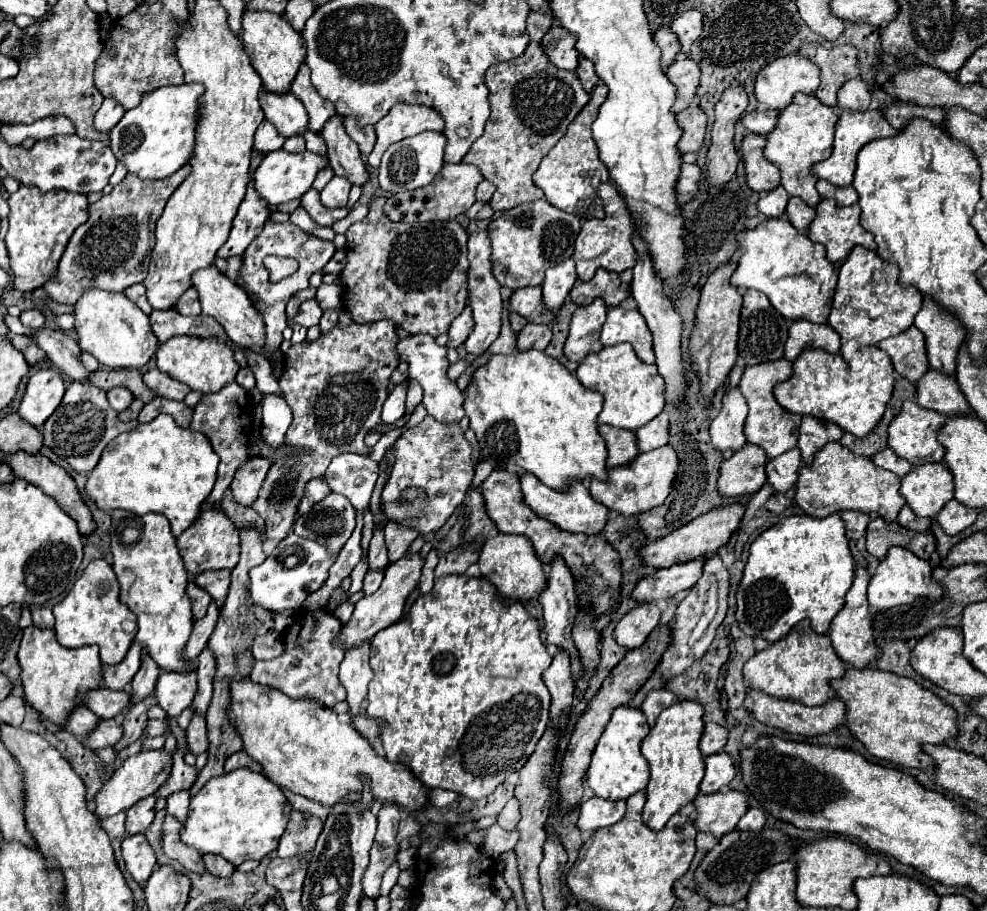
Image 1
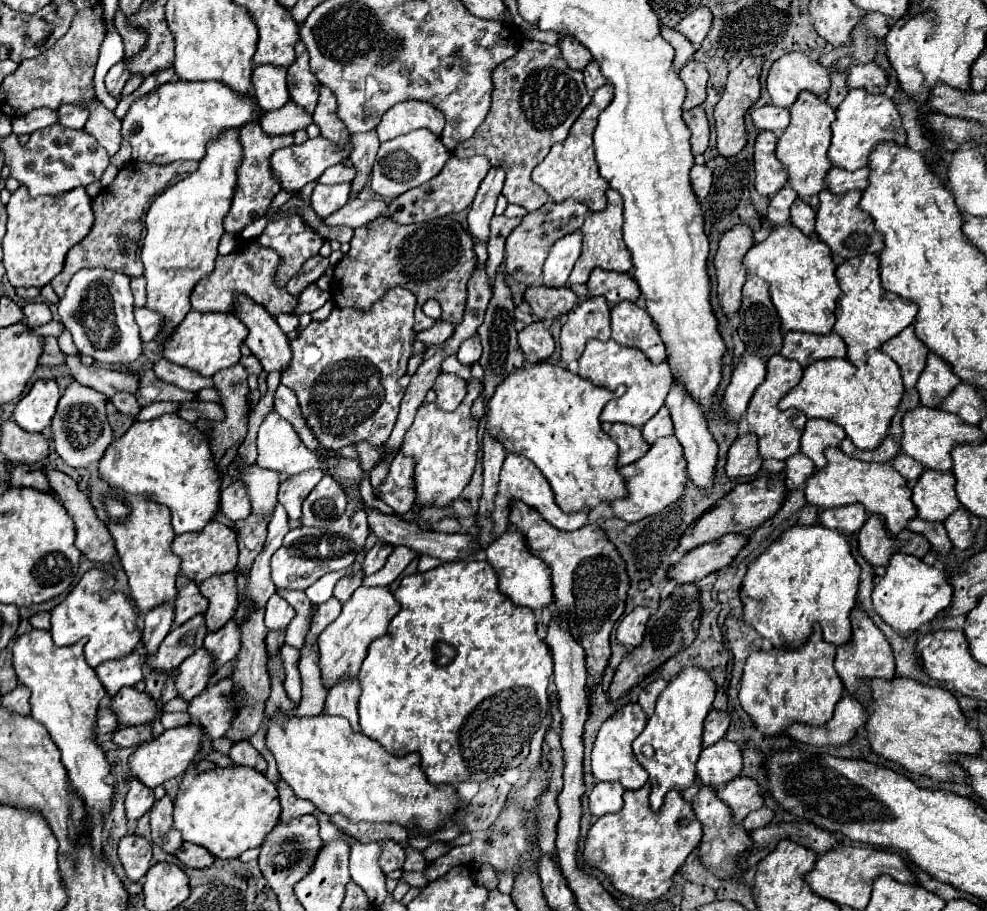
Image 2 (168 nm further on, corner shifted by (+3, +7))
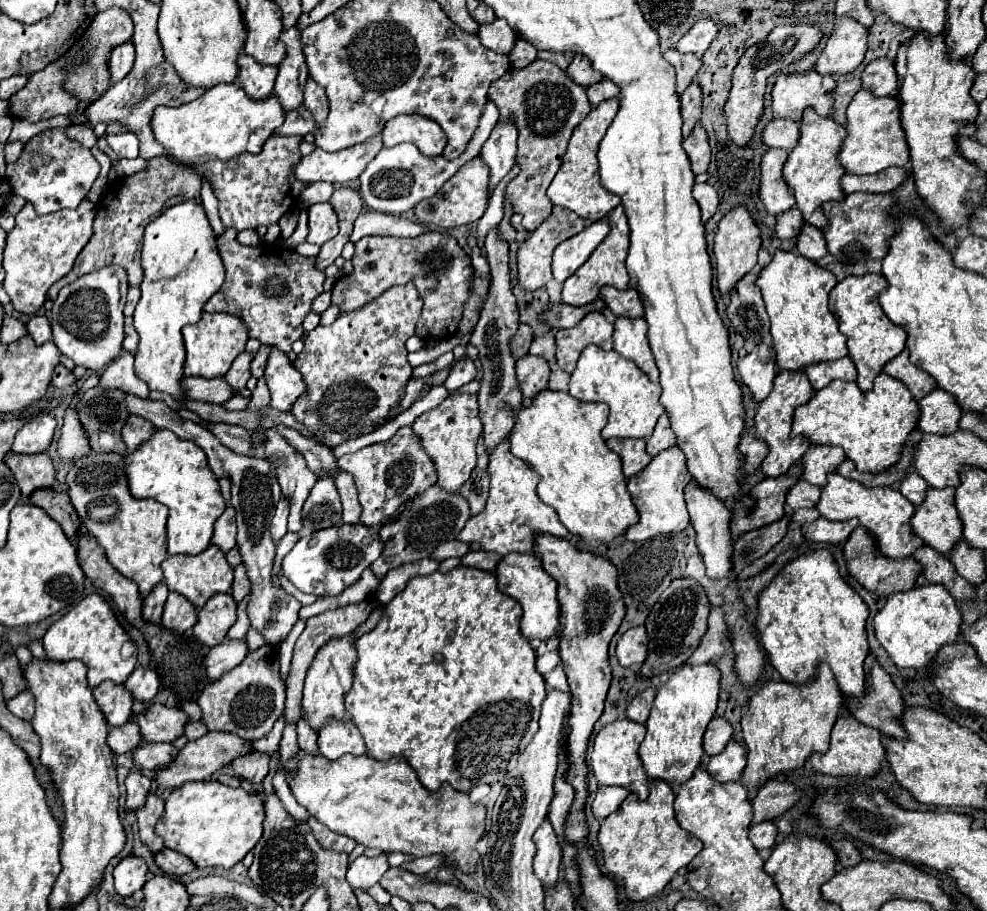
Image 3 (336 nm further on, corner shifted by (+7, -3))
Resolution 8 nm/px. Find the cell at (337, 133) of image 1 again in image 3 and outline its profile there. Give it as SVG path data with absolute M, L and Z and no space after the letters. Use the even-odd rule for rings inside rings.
M308 78L308 84L304 88L304 106L312 112L316 124L324 124L328 118L328 100L324 94L324 88L320 88L312 78Z

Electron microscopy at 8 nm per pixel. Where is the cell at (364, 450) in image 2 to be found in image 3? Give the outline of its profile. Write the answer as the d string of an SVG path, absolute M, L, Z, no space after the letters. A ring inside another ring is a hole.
M400 428L390 440L380 444L370 444L354 454L346 454L338 458L340 468L354 476L360 504L362 504L362 524L386 524L396 520L400 512L406 508L416 494L422 494L436 482L436 470L432 468L432 460L420 452L420 444L416 444L416 436L412 436L412 428Z

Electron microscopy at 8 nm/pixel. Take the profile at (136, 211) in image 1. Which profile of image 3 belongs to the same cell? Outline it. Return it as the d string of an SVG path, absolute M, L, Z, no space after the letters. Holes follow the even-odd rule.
M156 156L156 158L148 160L148 166L144 170L140 170L140 172L136 172L136 174L124 178L124 180L112 182L96 204L94 236L78 254L74 268L48 290L50 300L56 300L60 288L72 284L80 276L84 276L92 270L100 270L104 266L112 266L112 264L122 266L126 270L130 286L140 286L140 282L144 278L142 276L144 272L142 272L142 266L140 266L140 250L142 250L144 228L148 226L148 222L156 214L162 212L166 202L174 196L176 196L176 204L184 202L188 198L194 198L194 200L200 202L200 186L202 186L202 182L200 182L200 176L196 176L194 168L174 164L166 156Z

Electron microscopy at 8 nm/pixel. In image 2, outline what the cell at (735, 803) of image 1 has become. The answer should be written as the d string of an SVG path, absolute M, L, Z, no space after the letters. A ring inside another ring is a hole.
M738 776L732 782L728 782L722 790L718 790L718 796L732 808L736 824L742 822L752 810L764 806L764 796L760 792L758 782L746 776Z

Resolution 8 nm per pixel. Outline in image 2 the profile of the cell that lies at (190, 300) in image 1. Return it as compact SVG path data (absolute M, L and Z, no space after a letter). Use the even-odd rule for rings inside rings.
M246 242L242 248L234 250L232 254L218 256L214 272L206 276L204 280L200 280L198 286L194 288L192 298L190 298L192 308L198 312L208 312L208 310L234 312L236 308L234 298L238 294L244 294L256 304L264 306L270 312L270 316L290 314L298 306L298 296L293 296L285 287L280 288L274 283L278 262L280 262L280 256L276 254L276 250L260 246L258 242Z

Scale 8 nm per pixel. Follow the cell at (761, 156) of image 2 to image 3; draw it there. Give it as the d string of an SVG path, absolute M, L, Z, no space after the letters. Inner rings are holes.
M768 148L762 156L760 162L760 200L764 204L764 208L768 210L768 214L778 216L782 210L786 212L788 208L794 206L794 196L790 194L788 186L784 186L784 178L782 178L782 164L786 160L788 152L786 150L778 150L778 148Z

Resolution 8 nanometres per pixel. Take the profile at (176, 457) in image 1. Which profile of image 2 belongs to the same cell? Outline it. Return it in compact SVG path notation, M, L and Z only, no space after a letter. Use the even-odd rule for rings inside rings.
M164 414L150 422L134 422L122 438L116 438L108 446L104 458L100 460L98 472L114 488L120 488L128 494L148 494L156 502L168 506L170 514L172 514L172 528L178 536L186 534L186 532L204 530L204 526L216 516L216 512L220 508L222 480L216 470L216 462L214 462L208 438L194 424L182 420L176 414Z

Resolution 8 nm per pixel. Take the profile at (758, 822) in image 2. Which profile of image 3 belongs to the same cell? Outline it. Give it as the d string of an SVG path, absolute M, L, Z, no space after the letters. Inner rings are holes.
M764 820L764 822L756 824L756 826L752 826L750 828L750 840L752 840L752 844L758 850L770 848L774 844L774 840L776 840L776 826L774 826L774 822L772 820Z

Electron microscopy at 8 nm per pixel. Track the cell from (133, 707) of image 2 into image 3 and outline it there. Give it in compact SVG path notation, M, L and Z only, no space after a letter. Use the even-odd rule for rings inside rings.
M152 704L142 714L132 714L144 742L172 742L182 736L188 716L180 708Z

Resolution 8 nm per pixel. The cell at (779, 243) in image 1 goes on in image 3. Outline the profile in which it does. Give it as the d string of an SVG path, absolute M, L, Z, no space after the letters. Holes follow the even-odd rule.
M776 250L772 262L760 270L756 284L762 290L770 316L770 332L780 370L802 370L806 364L838 360L848 354L846 340L838 330L838 320L828 310L828 292L836 282L830 270L788 250Z

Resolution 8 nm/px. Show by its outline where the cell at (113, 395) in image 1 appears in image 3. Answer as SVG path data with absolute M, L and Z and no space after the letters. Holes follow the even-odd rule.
M128 416L124 428L122 428L122 438L128 446L128 450L138 448L144 440L148 440L152 436L156 428L152 424L148 424L148 420L140 418L140 416Z

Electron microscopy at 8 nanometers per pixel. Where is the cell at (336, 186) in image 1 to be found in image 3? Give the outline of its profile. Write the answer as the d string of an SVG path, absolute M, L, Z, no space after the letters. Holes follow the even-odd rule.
M330 202L312 204L308 208L308 220L310 220L308 222L308 226L310 226L308 242L310 244L322 246L326 240L334 238L338 232L338 216L336 216Z

